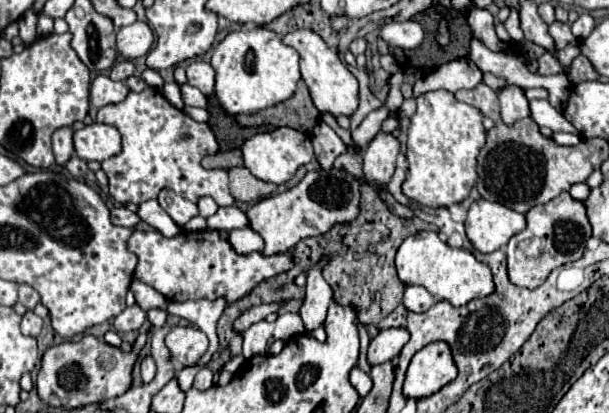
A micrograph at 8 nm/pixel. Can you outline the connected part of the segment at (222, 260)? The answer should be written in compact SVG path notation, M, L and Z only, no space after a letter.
M133 231L127 247L139 257L135 277L169 301L189 299L217 299L225 297L229 303L247 295L259 281L289 271L293 261L287 253L263 257L261 253L237 255L229 241L219 231L181 231L177 237L163 237L159 231Z

